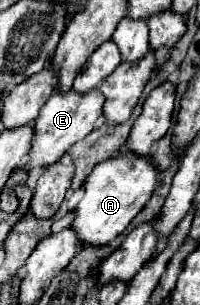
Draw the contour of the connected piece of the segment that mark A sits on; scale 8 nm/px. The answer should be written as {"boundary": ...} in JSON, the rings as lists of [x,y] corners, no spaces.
{"boundary":[[[124,149],[114,159],[100,163],[84,181],[84,197],[74,207],[70,229],[82,245],[108,245],[124,233],[128,223],[142,211],[158,183],[158,171],[150,159],[136,159]]]}

